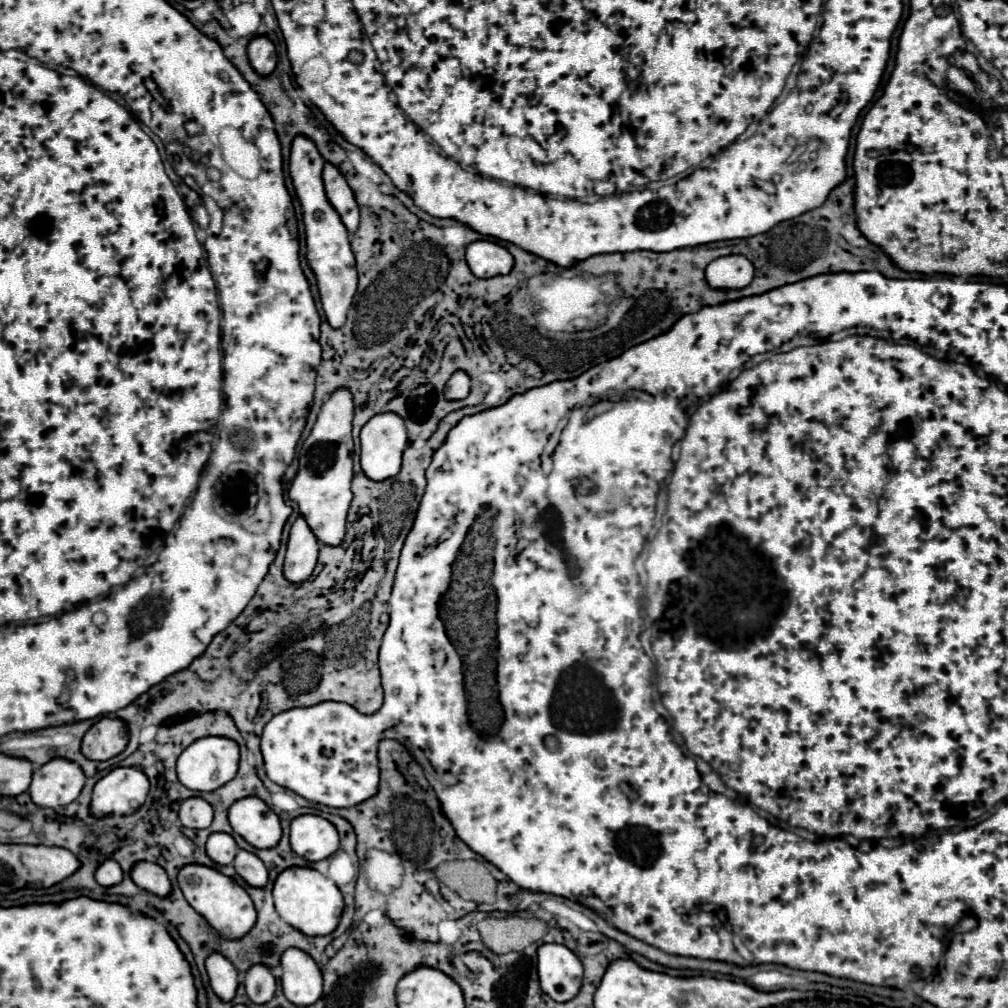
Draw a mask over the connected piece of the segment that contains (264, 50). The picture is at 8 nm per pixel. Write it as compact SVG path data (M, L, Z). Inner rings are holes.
M255 36L249 40L247 46L247 54L251 60L251 66L259 72L259 74L271 74L275 64L277 64L277 56L275 56L275 46L267 36Z

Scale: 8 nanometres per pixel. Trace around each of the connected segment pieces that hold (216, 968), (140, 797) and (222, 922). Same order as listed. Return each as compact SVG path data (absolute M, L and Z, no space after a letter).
M211 952L205 962L205 968L215 994L225 1002L233 1000L239 984L239 972L235 970L235 966L221 952Z
M115 768L93 788L91 814L127 814L135 812L149 794L149 778L137 768Z
M187 864L177 874L177 884L185 896L185 900L223 936L223 938L239 938L247 934L257 916L255 906L251 904L249 894L229 876L223 876L219 870L203 866L203 864Z

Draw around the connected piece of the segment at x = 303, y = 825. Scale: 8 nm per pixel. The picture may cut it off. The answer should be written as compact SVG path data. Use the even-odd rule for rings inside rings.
M297 816L291 822L291 848L295 848L295 852L305 860L317 862L337 852L339 832L321 816Z

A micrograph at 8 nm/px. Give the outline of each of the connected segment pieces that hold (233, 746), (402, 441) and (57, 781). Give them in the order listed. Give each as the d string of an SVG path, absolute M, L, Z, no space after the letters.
M205 736L195 740L191 746L183 750L183 754L177 760L177 776L179 780L197 792L211 792L229 780L235 778L239 770L239 746L231 738L221 738L221 736Z
M383 412L361 428L361 468L371 480L387 480L399 474L401 454L407 446L407 430L401 416Z
M53 758L33 772L29 794L41 808L57 808L71 804L85 784L85 774L79 764L63 758Z

